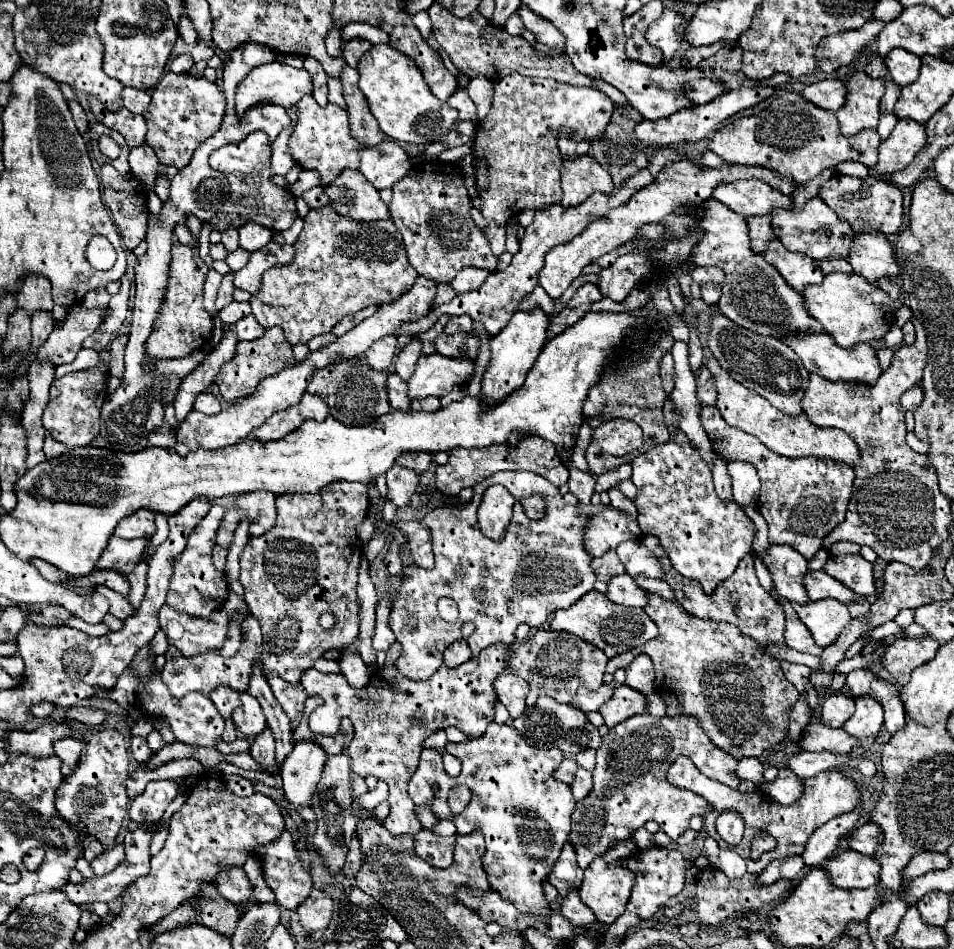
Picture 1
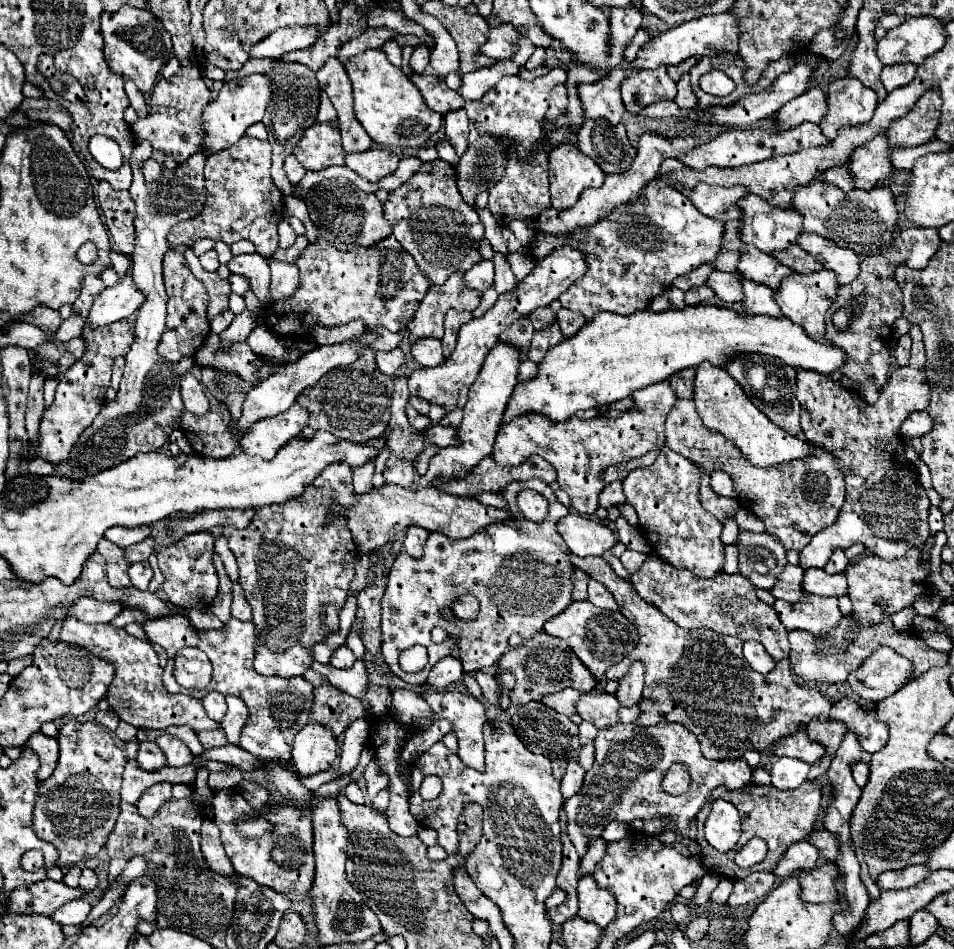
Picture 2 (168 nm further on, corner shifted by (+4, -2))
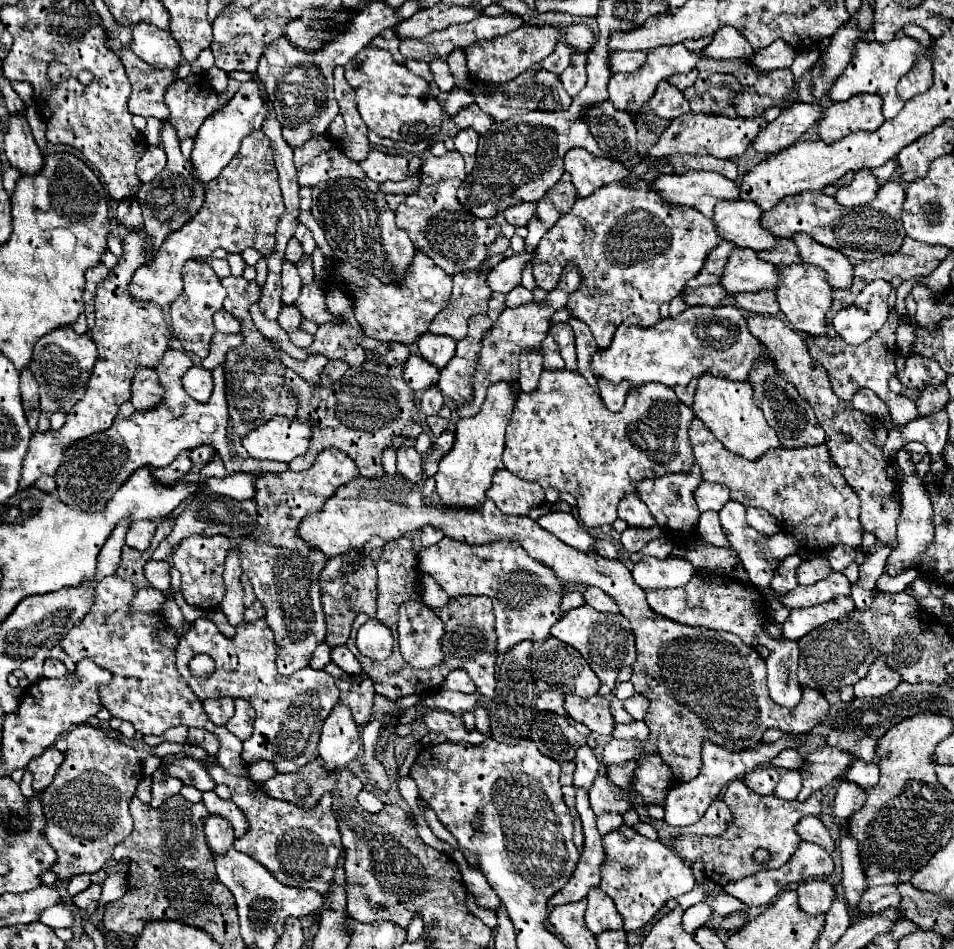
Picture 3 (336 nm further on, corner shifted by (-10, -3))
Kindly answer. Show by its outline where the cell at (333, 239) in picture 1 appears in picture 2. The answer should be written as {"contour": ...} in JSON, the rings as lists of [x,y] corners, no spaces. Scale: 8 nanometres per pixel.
{"contour":[[[320,235],[304,249],[304,253],[296,259],[296,265],[300,267],[300,283],[296,293],[292,297],[270,303],[264,311],[266,327],[280,339],[300,339],[308,335],[312,327],[332,327],[348,323],[352,319],[362,319],[368,329],[382,325],[388,331],[400,331],[412,319],[416,307],[420,305],[424,293],[430,287],[430,281],[420,273],[412,255],[402,249],[394,235],[382,239],[380,243],[376,243],[376,247],[360,247],[356,251],[340,251]]]}

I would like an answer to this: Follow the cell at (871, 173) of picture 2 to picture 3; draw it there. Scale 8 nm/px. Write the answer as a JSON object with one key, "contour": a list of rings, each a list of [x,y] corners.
{"contour":[[[860,170],[854,174],[852,182],[842,186],[836,194],[834,200],[846,208],[854,208],[854,206],[862,206],[868,204],[870,200],[874,200],[876,196],[876,178],[870,174],[870,170]]]}

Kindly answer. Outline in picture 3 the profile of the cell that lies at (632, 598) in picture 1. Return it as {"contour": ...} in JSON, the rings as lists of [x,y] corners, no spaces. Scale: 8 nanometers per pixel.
{"contour":[[[590,586],[590,588],[586,588],[586,592],[582,596],[584,596],[584,604],[592,606],[594,610],[608,612],[608,614],[618,614],[618,606],[614,604],[614,600],[606,592],[598,592],[598,588]]]}

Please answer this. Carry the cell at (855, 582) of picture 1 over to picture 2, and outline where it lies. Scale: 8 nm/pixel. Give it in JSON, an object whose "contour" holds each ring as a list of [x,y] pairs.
{"contour":[[[808,569],[804,575],[804,591],[814,595],[834,595],[842,597],[848,591],[848,581],[844,573],[828,575],[824,569]]]}

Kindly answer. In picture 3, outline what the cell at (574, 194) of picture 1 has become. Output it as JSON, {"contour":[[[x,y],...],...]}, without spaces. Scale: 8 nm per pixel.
{"contour":[[[574,148],[566,154],[564,170],[572,176],[572,184],[580,198],[590,196],[602,186],[624,180],[630,174],[622,164],[604,156],[594,156],[584,148]]]}

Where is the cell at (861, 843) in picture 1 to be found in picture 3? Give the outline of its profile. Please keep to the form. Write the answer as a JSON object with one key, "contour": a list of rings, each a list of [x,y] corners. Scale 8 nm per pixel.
{"contour":[[[806,816],[800,820],[800,824],[796,824],[796,832],[802,840],[806,842],[814,842],[818,846],[822,846],[828,854],[834,854],[834,840],[830,836],[830,832],[824,828],[822,820],[818,816]]]}

